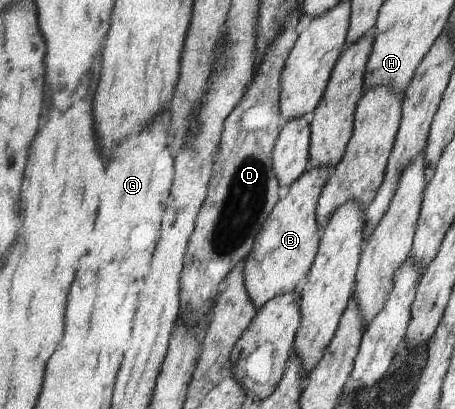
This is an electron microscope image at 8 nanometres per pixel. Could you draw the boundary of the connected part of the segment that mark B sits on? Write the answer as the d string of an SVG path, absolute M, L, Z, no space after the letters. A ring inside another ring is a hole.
M330 169L304 171L287 189L285 197L272 207L267 221L256 235L255 245L243 259L245 291L253 307L263 307L269 299L297 291L313 263L321 226L315 221L316 201Z

